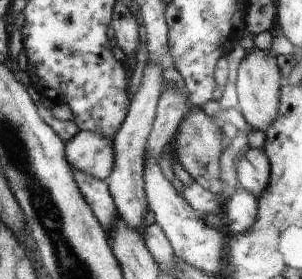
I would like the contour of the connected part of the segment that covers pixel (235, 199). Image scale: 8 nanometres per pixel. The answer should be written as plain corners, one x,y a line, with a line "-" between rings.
239,187
224,204
222,215
228,234
232,237
244,235
250,231
258,217
258,199

